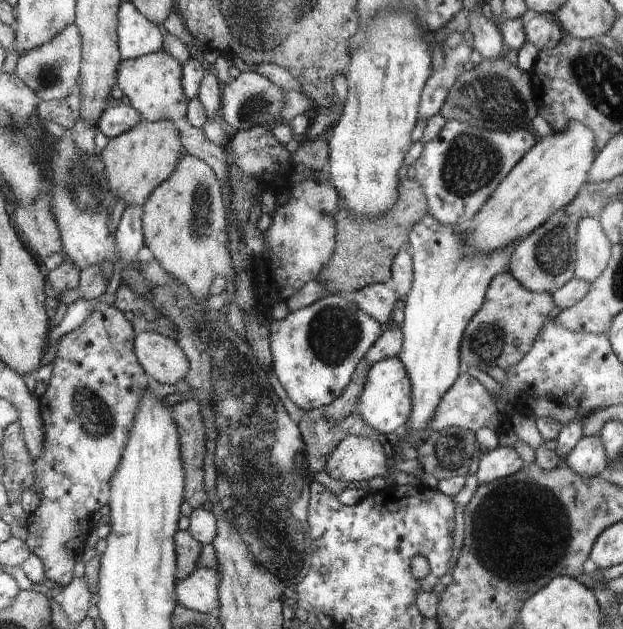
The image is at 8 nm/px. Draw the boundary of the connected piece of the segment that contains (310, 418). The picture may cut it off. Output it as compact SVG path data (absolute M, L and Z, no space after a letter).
M323 408L305 411L299 422L299 430L306 444L307 467L312 480L314 480L313 473L325 469L331 453L348 435L378 440L386 448L392 443L391 437L378 434L364 423L357 412L337 421L329 420Z

